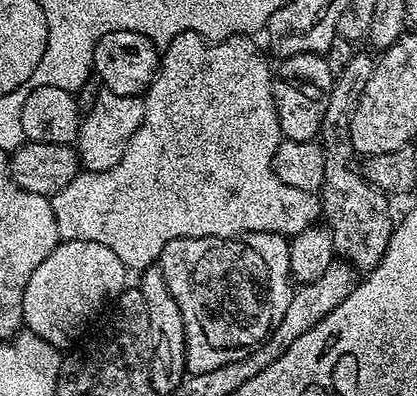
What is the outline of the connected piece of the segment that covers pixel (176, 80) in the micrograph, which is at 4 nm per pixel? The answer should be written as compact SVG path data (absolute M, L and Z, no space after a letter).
M185 31L175 37L171 43L165 44L160 55L158 71L155 73L149 87L144 92L144 121L140 129L128 141L128 149L124 149L124 157L112 165L112 169L103 171L79 170L78 175L60 193L50 199L52 213L56 217L56 229L59 240L75 239L76 241L96 241L100 245L108 245L120 261L135 273L141 273L147 267L155 266L162 255L164 245L177 239L236 239L244 235L256 233L276 233L293 237L304 233L309 227L315 226L322 215L322 205L319 196L313 191L292 189L292 185L284 185L274 172L276 149L282 143L282 130L278 124L278 111L274 108L272 97L272 63L262 56L260 48L250 37L234 35L221 41L207 41L195 31Z

